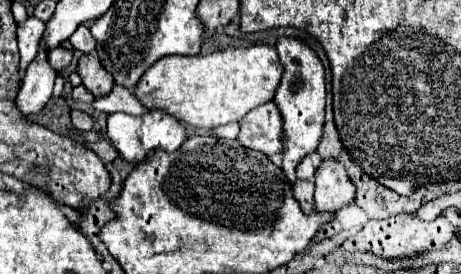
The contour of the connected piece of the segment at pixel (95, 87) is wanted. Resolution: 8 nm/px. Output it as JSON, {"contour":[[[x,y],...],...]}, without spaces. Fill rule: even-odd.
{"contour":[[[84,54],[78,62],[78,74],[82,78],[82,84],[94,94],[104,96],[114,88],[114,78],[110,72],[106,72],[96,56]]]}

